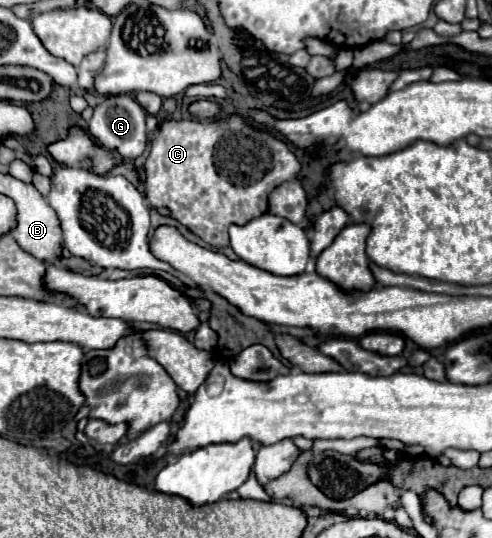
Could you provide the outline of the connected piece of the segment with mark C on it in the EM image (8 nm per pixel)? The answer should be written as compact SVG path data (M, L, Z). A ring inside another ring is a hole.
M232 113L230 117L226 119L218 119L218 121L194 121L194 119L180 119L180 121L174 121L174 119L166 119L160 123L152 143L150 143L150 153L148 153L148 159L146 159L146 199L152 207L166 207L170 211L170 217L176 219L178 223L182 223L184 227L188 227L194 235L198 235L202 241L210 243L212 247L228 247L228 227L232 223L236 225L244 225L244 223L250 223L252 219L268 213L268 195L282 183L286 181L294 181L300 173L300 163L298 159L294 157L294 153L286 147L284 141L276 139L274 135L266 133L266 131L260 131L256 127L252 127L250 123L246 123L244 117L240 117L238 113Z

